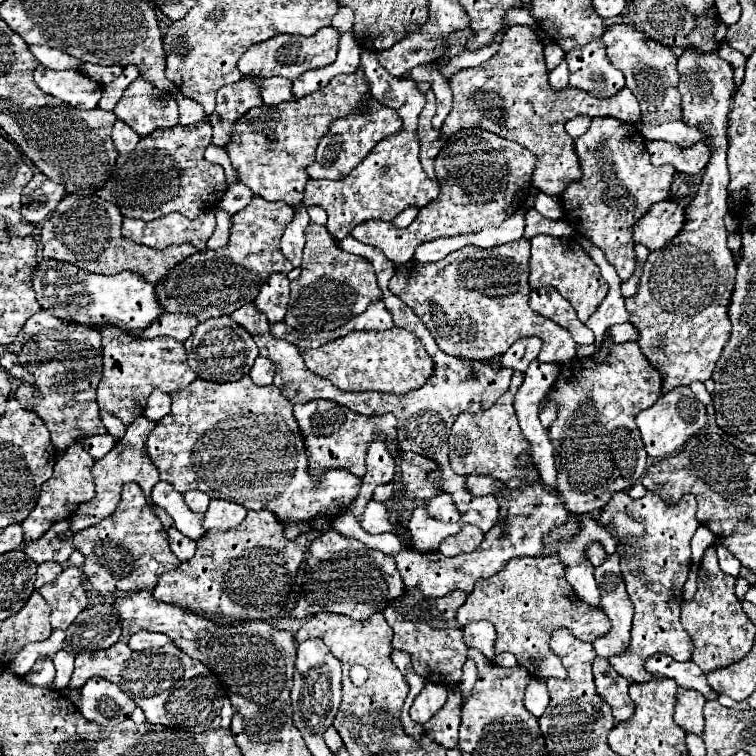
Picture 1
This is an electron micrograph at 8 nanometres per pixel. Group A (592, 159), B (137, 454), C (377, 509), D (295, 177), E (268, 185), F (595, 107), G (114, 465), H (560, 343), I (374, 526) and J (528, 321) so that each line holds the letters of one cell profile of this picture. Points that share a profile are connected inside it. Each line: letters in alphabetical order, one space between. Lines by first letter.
A
B G
C I
D E
F
H J

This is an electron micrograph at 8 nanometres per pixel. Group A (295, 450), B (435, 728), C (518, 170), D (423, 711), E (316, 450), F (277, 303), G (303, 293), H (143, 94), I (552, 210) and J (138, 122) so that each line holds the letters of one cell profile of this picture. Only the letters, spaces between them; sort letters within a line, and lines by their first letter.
A
B
C
D
E
F
G
H J
I

